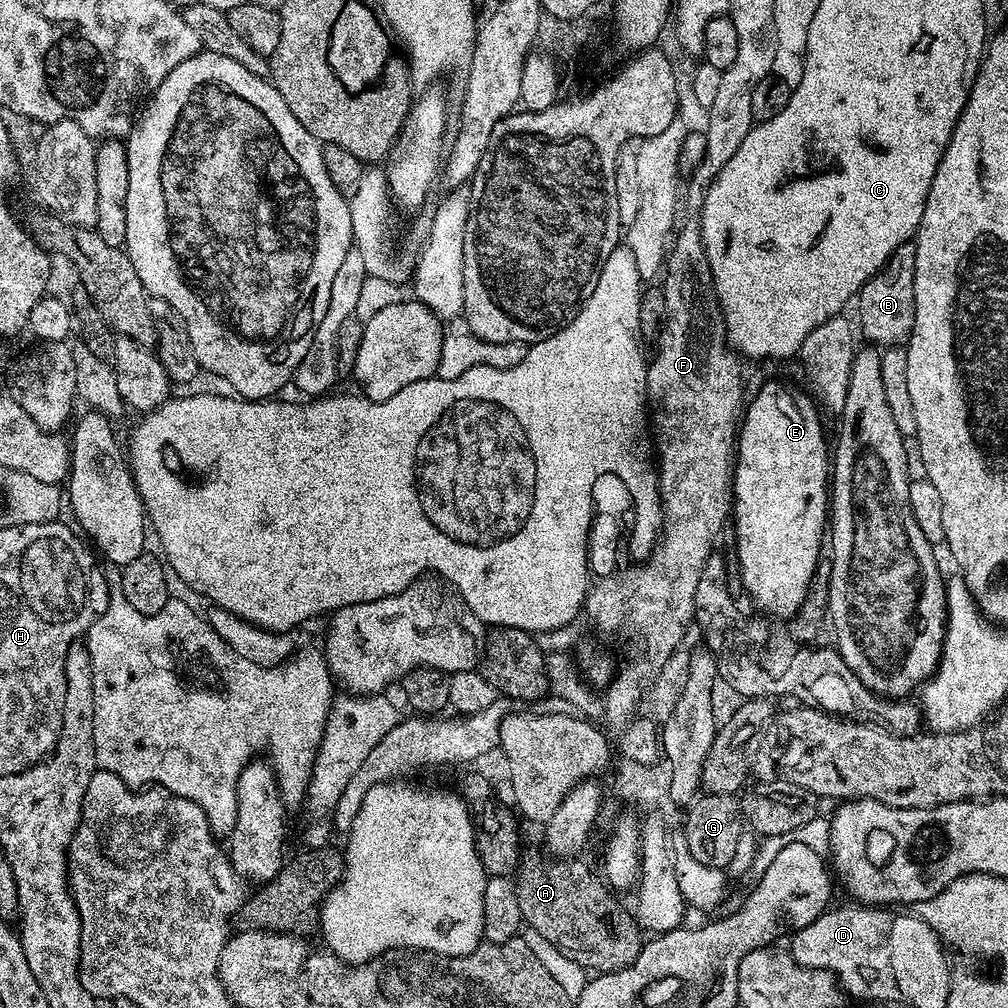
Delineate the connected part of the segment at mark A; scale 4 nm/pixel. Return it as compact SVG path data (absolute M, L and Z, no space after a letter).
M532 856L523 861L518 869L516 880L516 893L518 894L518 906L522 906L524 924L531 931L542 934L546 942L554 942L566 958L578 962L589 973L617 972L626 966L630 966L638 958L642 947L642 929L637 924L635 915L628 912L615 900L613 889L599 875L596 876L584 864L580 862L557 862L555 859L543 860L540 856Z

